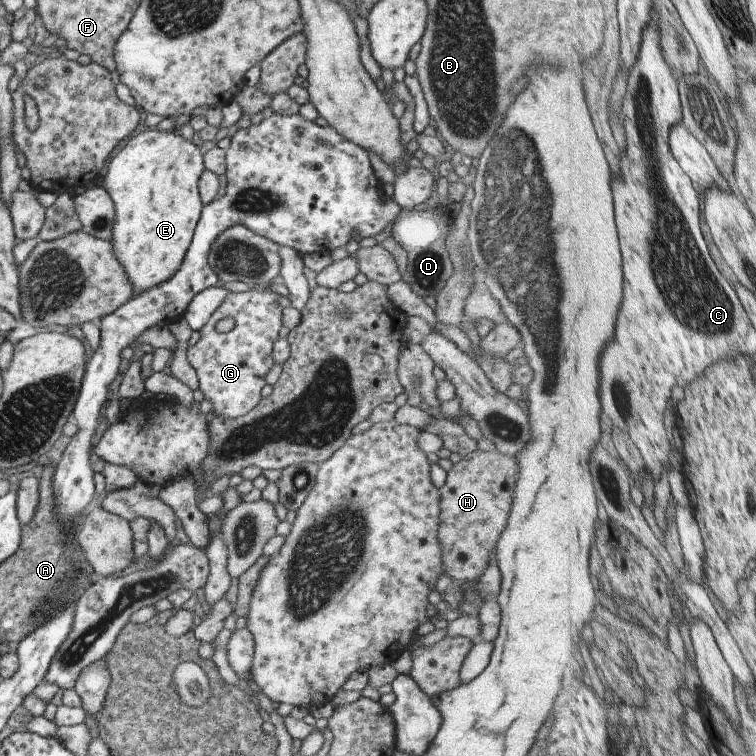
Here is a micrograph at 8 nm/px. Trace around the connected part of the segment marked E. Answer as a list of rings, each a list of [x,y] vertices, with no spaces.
[[[155,128],[129,137],[127,142],[125,142],[125,146],[119,148],[115,152],[115,156],[112,156],[111,160],[109,160],[107,172],[102,176],[102,187],[109,194],[109,198],[111,198],[111,202],[113,203],[113,218],[115,218],[113,224],[111,224],[111,237],[109,242],[111,243],[111,250],[115,254],[115,258],[119,260],[119,264],[123,266],[123,270],[127,274],[129,284],[133,286],[133,296],[137,296],[137,294],[141,294],[141,292],[145,292],[145,290],[149,290],[149,288],[153,288],[153,286],[169,280],[177,272],[179,266],[181,266],[181,261],[194,235],[194,228],[197,224],[201,209],[204,207],[200,201],[199,192],[197,192],[197,180],[199,180],[199,176],[201,176],[201,172],[204,169],[202,153],[199,152],[198,146],[195,146],[191,140],[185,140],[181,135],[175,134],[173,131],[158,132]]]

